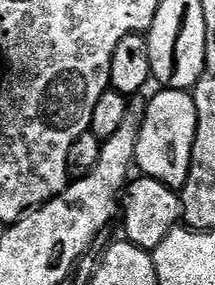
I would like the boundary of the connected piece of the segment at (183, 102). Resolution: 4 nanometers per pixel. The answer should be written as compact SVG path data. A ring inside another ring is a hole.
M167 89L157 90L157 95L147 100L144 108L144 120L136 146L137 168L141 167L143 174L150 179L162 181L162 185L173 189L183 189L188 180L190 165L192 164L192 150L194 149L194 137L196 136L196 101L189 92L170 91Z

